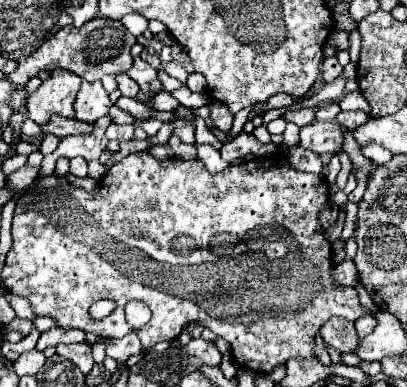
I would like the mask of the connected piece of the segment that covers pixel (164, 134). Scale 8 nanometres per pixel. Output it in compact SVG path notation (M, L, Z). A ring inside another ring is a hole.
M164 123L158 133L153 137L148 137L148 141L152 144L165 144L172 135L173 125Z

